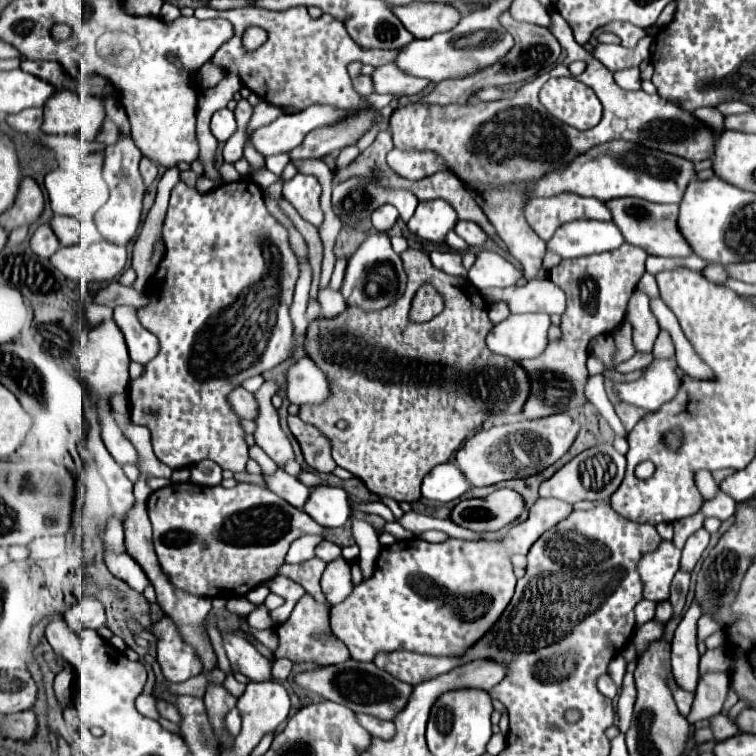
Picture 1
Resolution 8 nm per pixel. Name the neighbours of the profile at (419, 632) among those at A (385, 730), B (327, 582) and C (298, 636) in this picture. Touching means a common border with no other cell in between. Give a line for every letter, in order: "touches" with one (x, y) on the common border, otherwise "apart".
A: apart
B: touches (344, 598)
C: touches (343, 644)

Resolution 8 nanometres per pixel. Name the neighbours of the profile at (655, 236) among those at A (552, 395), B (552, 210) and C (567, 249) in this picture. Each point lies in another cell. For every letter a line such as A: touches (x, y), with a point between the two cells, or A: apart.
A: touches (638, 246)
B: touches (610, 210)
C: touches (619, 230)

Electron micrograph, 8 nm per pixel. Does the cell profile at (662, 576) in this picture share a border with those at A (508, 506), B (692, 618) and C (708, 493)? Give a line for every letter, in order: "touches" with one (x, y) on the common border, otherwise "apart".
A: apart
B: apart
C: apart

